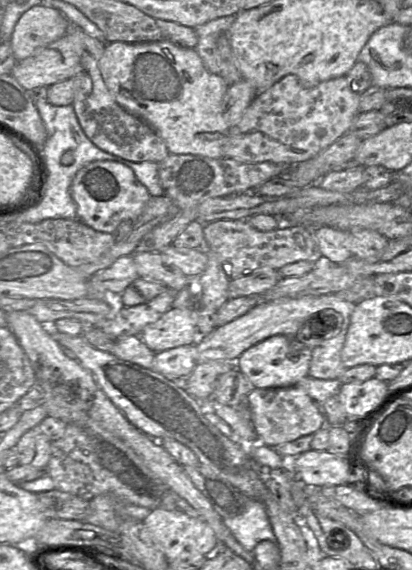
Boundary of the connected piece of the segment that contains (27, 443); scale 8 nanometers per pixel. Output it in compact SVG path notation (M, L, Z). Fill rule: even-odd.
M38 427L27 431L16 445L19 465L46 469L51 456L51 443Z

